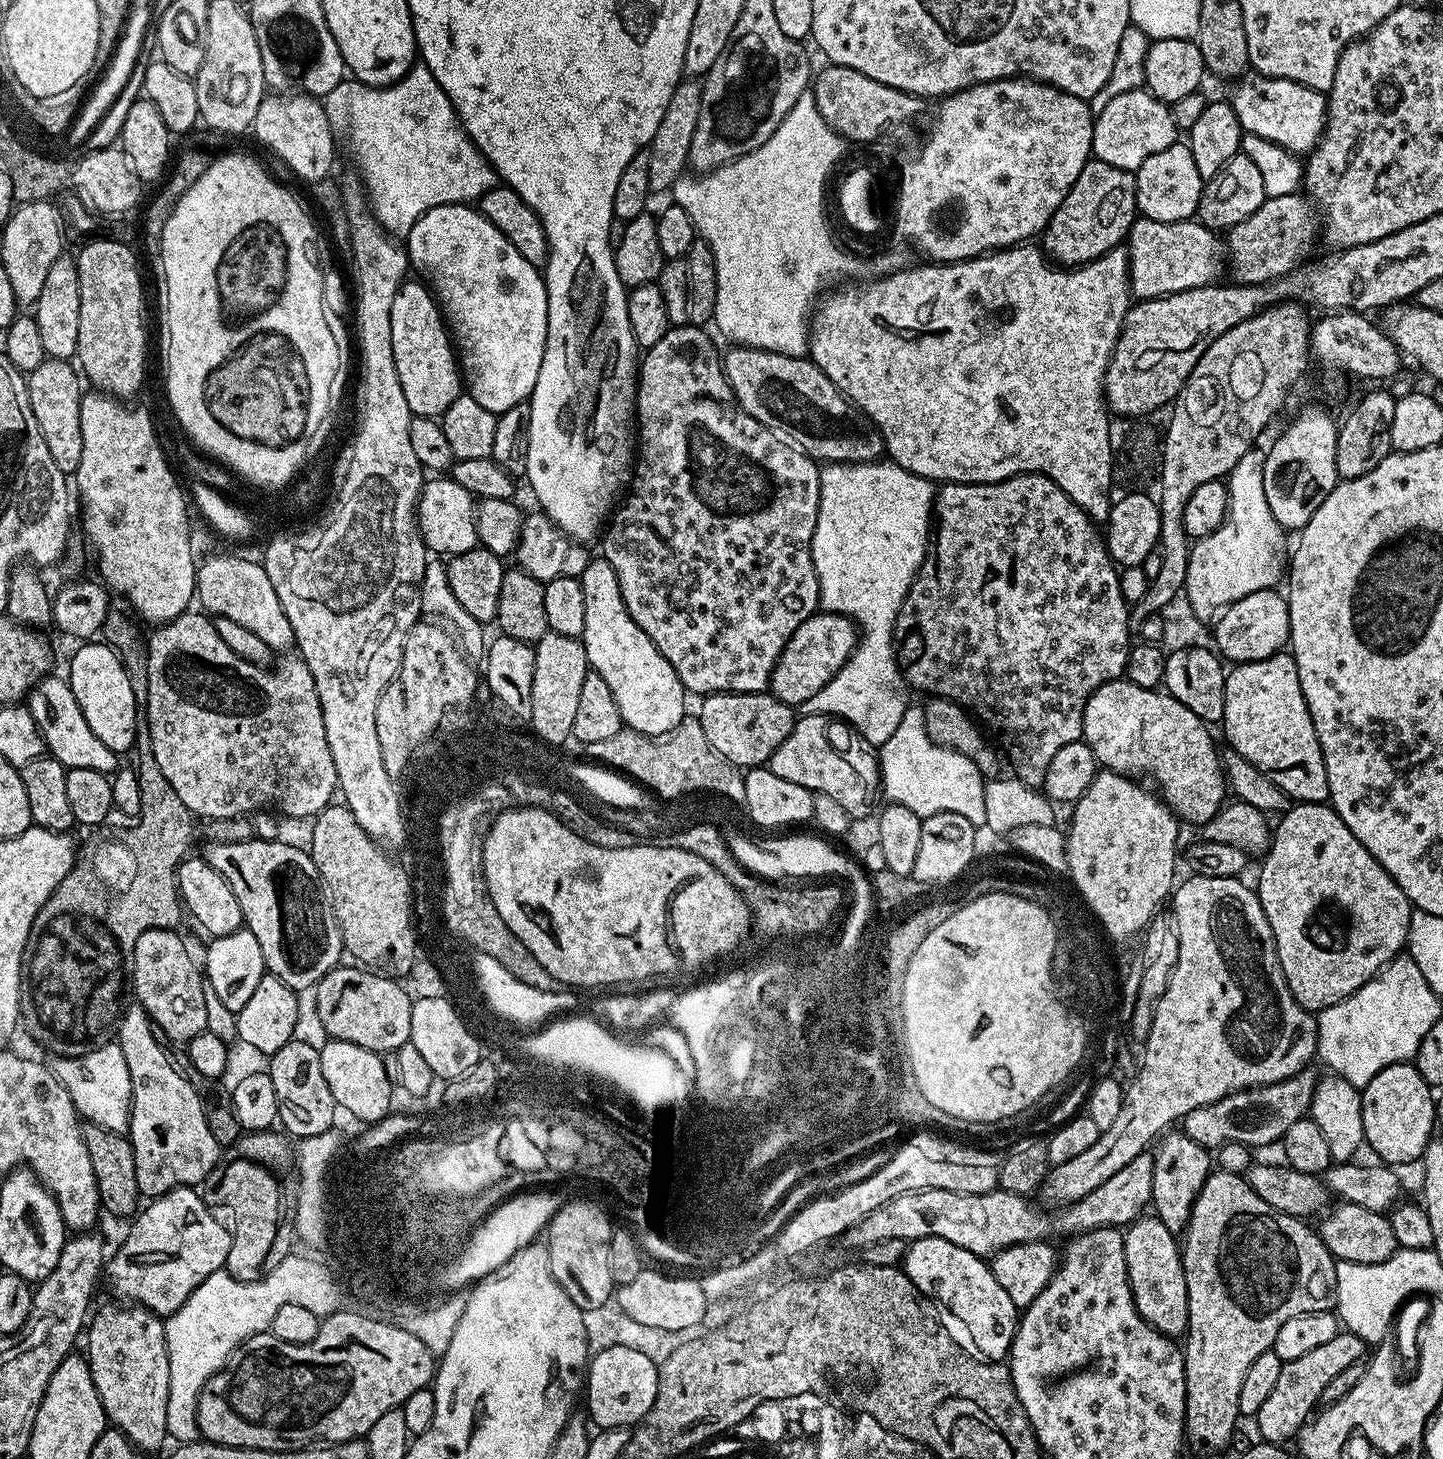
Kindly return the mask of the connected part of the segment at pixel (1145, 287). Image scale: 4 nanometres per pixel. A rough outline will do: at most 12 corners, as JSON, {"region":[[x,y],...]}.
{"region":[[1140,216],[1128,232],[1137,301],[1205,288],[1226,248],[1199,219]]}

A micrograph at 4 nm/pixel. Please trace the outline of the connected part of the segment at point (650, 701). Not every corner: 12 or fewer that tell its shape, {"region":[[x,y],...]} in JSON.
{"region":[[589,559],[584,649],[621,721],[647,736],[686,715],[684,687]]}

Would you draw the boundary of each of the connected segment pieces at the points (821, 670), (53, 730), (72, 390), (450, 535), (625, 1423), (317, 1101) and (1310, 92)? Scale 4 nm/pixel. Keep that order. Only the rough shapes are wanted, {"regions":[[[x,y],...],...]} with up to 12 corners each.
{"regions":[[[817,611],[786,642],[771,695],[802,706],[856,649],[849,617]],[[67,679],[26,697],[47,755],[115,773],[118,754],[90,730]],[[45,358],[30,410],[58,470],[82,458],[81,373]],[[451,475],[425,479],[416,521],[440,558],[478,546],[477,501]],[[640,1348],[593,1355],[586,1400],[597,1429],[632,1428],[654,1406],[660,1369]],[[286,1042],[266,1065],[279,1123],[295,1138],[338,1115],[320,1049]],[[1245,75],[1230,103],[1245,133],[1307,154],[1325,93]]]}

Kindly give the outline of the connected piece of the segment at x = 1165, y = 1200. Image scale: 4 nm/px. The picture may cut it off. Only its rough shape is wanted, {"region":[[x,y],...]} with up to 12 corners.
{"region":[[1182,1130],[1152,1156],[1155,1217],[1187,1228],[1214,1156]]}

